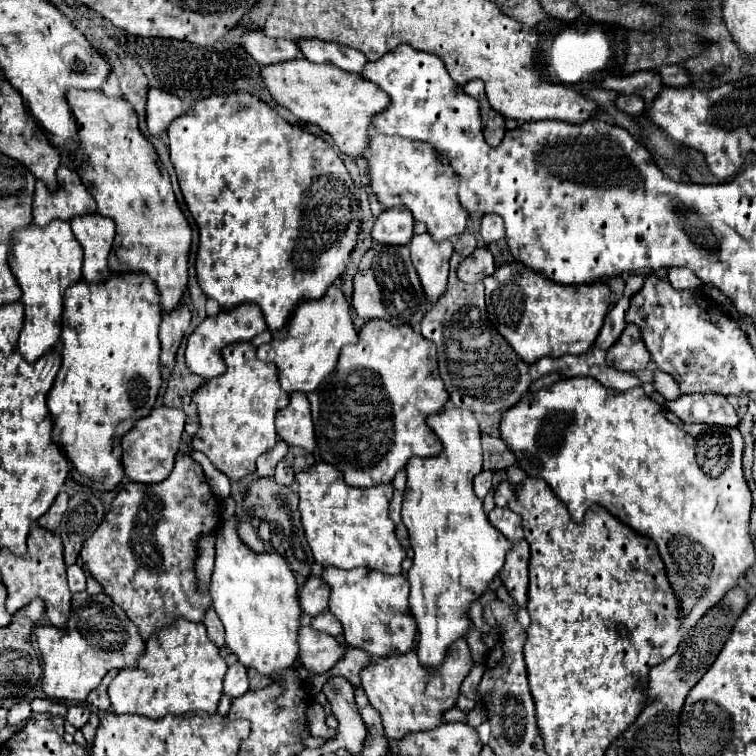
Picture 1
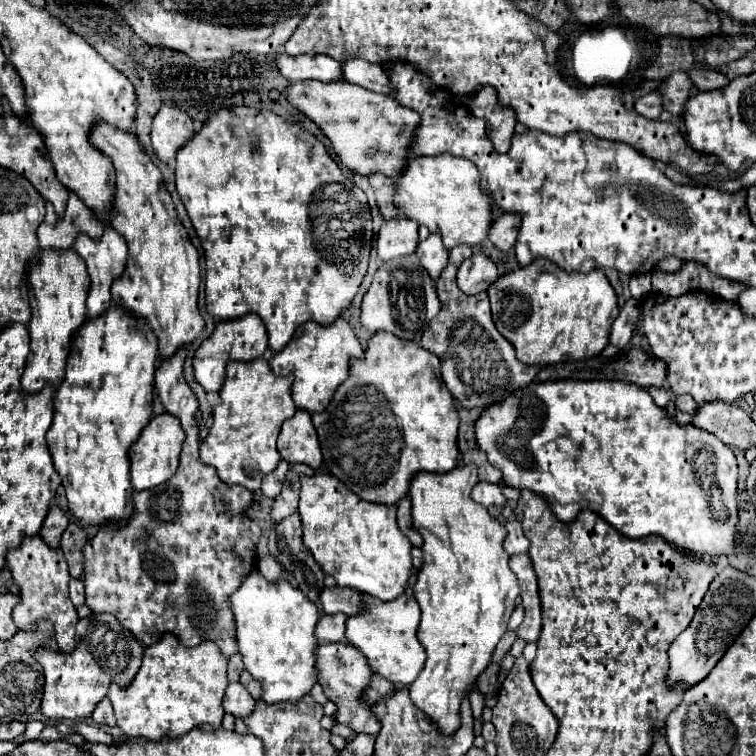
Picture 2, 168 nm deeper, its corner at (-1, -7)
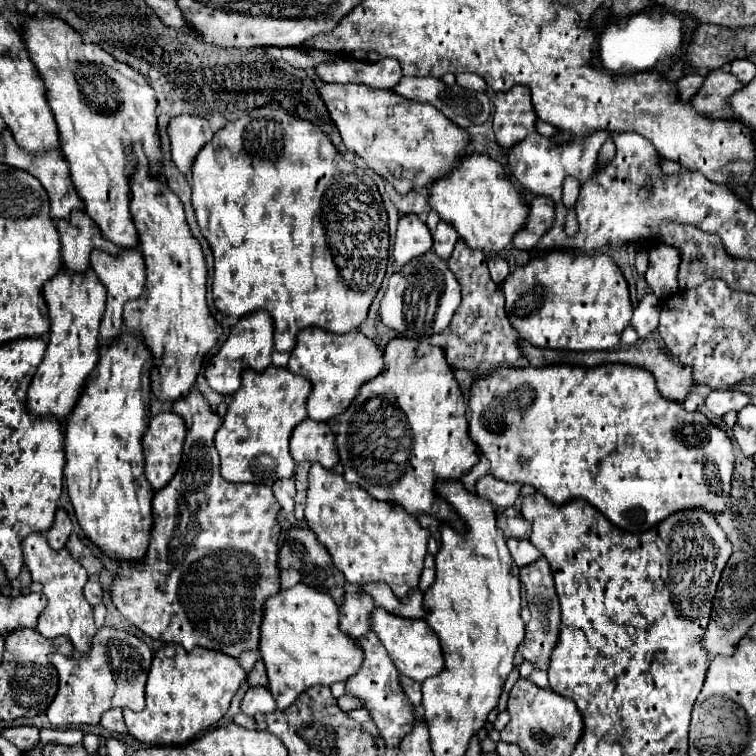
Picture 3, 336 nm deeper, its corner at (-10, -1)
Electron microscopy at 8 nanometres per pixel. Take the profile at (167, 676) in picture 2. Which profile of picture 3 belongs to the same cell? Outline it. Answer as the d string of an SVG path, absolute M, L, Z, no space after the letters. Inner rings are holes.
M163 645L155 657L147 677L147 705L141 713L123 711L129 735L147 745L185 745L195 737L211 729L225 717L233 695L245 681L245 671L237 659L211 651L205 647L193 647L185 651L179 645Z

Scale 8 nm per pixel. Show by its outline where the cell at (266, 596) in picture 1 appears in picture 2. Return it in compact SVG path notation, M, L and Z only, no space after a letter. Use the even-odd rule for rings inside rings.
M252 569L250 575L242 581L242 585L228 597L230 609L236 619L236 639L238 639L238 653L242 655L244 667L252 673L254 679L262 683L262 699L266 703L280 703L280 701L298 701L302 695L310 691L316 683L314 675L314 627L318 623L318 607L296 587L292 587L286 579L268 581L258 569Z

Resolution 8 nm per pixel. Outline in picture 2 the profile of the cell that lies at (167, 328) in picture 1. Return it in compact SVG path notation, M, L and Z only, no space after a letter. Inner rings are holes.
M182 347L178 353L174 353L174 357L166 357L166 361L158 361L156 365L156 391L162 399L162 405L166 407L168 413L172 413L174 417L180 419L184 431L186 431L186 441L184 441L184 447L182 447L182 453L180 453L180 465L178 465L178 471L176 475L158 485L158 487L152 487L152 489L146 489L146 491L134 491L134 513L132 517L124 523L124 525L118 525L118 523L106 523L98 529L96 537L92 537L86 545L84 545L84 585L86 585L86 605L90 607L92 613L112 613L118 617L118 621L130 629L134 633L134 637L142 643L142 645L152 645L154 641L158 641L162 637L162 633L170 631L174 635L178 635L180 643L182 645L188 645L188 647L194 647L198 645L200 641L208 639L208 641L214 641L218 645L218 649L222 651L224 657L232 657L236 653L236 629L234 629L234 615L228 607L228 597L240 587L240 583L246 579L246 575L256 567L256 543L258 543L258 537L260 537L260 527L252 525L252 521L246 517L246 507L252 503L252 497L254 493L250 493L248 489L242 489L242 487L228 487L226 483L222 483L216 475L216 469L202 463L198 459L198 427L196 427L196 421L194 421L194 413L198 409L198 401L192 393L192 389L188 387L188 383L184 381L184 375L182 375L182 365L184 365L184 359L186 359L186 347Z

